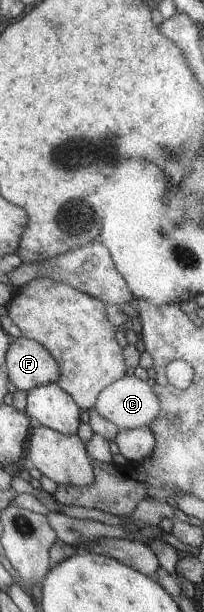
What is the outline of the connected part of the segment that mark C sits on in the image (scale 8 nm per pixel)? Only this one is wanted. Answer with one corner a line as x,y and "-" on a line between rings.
136,376
123,377
107,385
99,393
98,403
94,408
98,411
100,417
112,421
119,429
149,426
159,416
161,408
159,396
154,395
154,392
146,381
136,379

